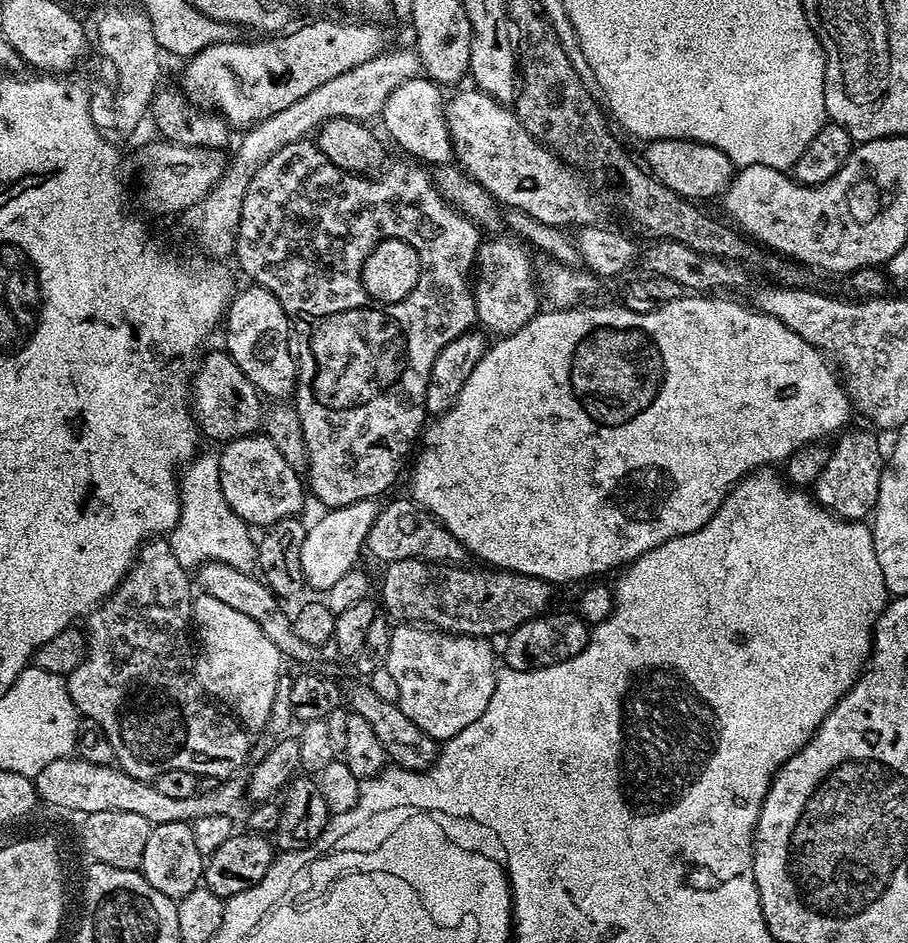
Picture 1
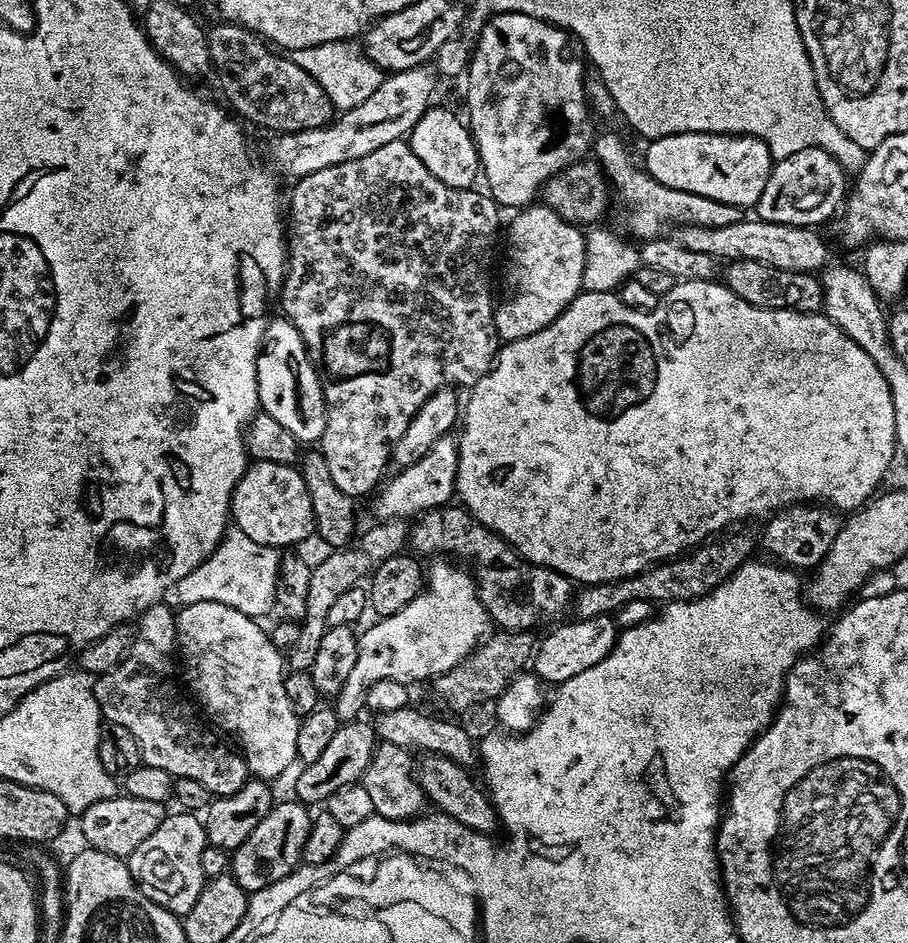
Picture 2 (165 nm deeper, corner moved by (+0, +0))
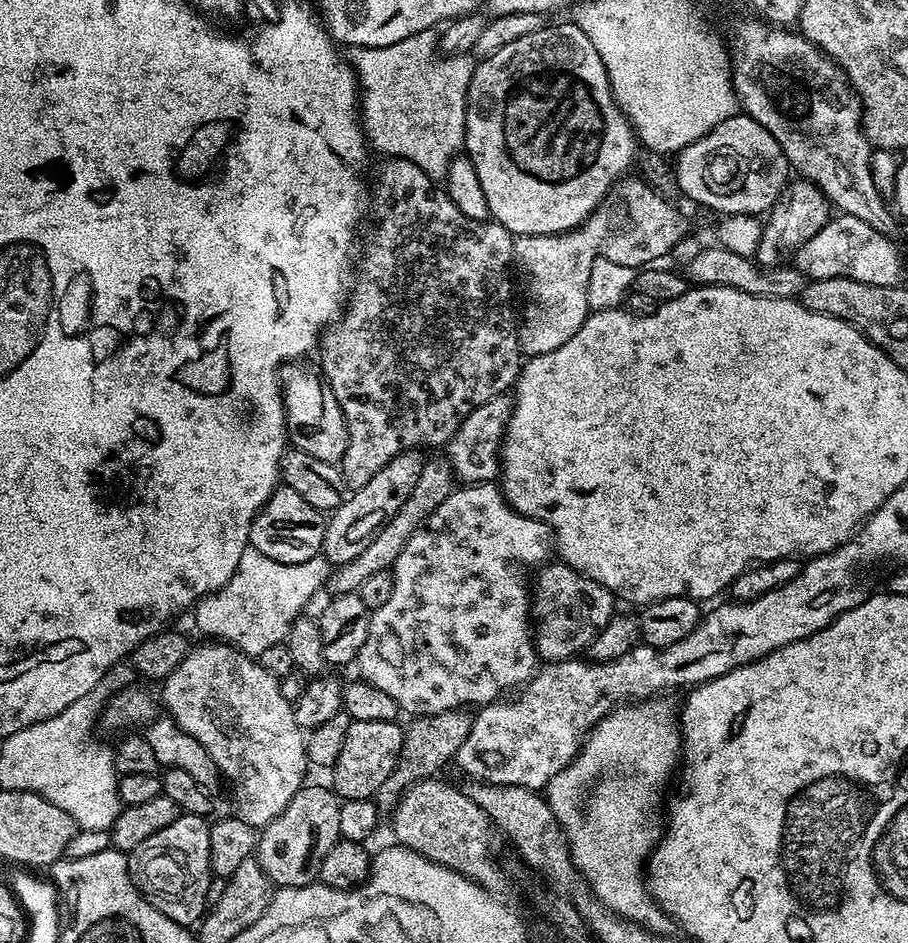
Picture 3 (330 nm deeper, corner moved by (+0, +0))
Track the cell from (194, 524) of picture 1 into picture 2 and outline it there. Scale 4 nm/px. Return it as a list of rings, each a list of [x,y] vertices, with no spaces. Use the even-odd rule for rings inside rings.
[[[229,527],[223,538],[218,542],[218,546],[190,574],[186,574],[176,583],[174,596],[180,599],[181,605],[193,604],[194,602],[222,602],[222,606],[234,606],[234,610],[242,610],[242,614],[253,618],[261,618],[273,611],[275,606],[275,594],[277,584],[280,581],[282,552],[279,548],[262,546],[262,542],[254,542],[254,538],[249,538],[247,534],[242,534],[238,527]]]

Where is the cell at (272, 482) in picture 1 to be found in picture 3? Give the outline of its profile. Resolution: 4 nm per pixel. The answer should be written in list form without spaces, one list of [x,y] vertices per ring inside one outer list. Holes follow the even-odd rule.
[[[278,486],[270,494],[268,501],[256,512],[254,522],[250,526],[248,542],[257,548],[266,558],[274,558],[278,562],[297,564],[321,555],[324,546],[325,513],[318,511],[298,490],[290,490],[286,486]]]

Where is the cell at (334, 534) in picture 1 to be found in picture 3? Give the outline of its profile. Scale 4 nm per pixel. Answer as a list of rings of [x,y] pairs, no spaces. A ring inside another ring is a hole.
[[[497,394],[478,410],[474,410],[458,426],[458,430],[448,439],[446,459],[452,467],[452,475],[457,481],[469,484],[486,484],[495,481],[502,472],[502,445],[504,431],[512,413],[512,400],[507,395]]]

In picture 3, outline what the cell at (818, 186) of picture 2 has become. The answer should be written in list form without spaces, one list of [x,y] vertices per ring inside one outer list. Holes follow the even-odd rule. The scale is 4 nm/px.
[[[803,178],[789,179],[784,185],[772,207],[766,213],[763,221],[763,232],[761,234],[761,244],[758,246],[754,255],[756,264],[764,269],[771,269],[779,265],[780,252],[795,249],[801,244],[805,244],[822,226],[826,226],[830,217],[833,215],[834,208],[828,196],[812,180]]]

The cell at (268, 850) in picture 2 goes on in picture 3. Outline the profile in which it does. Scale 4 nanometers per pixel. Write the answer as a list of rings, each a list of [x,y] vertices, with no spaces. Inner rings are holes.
[[[311,784],[300,788],[294,794],[294,798],[290,798],[286,810],[282,814],[278,814],[278,818],[270,821],[259,833],[254,859],[260,863],[262,870],[266,870],[273,885],[304,886],[315,881],[326,850],[330,850],[330,846],[334,846],[340,839],[340,831],[338,830],[338,810],[342,803],[340,797],[332,791],[331,787],[324,785],[323,788],[320,784]]]

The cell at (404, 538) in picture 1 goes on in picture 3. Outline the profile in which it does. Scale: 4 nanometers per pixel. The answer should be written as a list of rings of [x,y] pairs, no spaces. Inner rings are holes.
[[[548,562],[539,569],[534,584],[534,643],[541,661],[555,662],[579,657],[598,638],[614,615],[614,597],[606,586],[586,578],[563,562]]]

